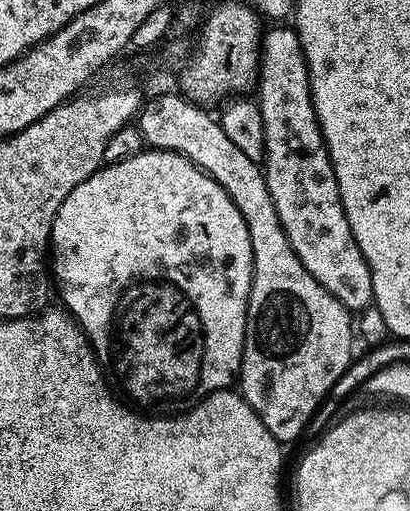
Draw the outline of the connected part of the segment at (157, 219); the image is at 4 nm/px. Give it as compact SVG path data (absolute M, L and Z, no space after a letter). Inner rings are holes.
M153 148L116 164L103 164L61 202L61 210L57 210L53 218L49 256L53 261L54 279L56 276L60 280L62 307L83 329L112 389L119 384L119 360L107 360L109 354L103 352L103 344L127 344L131 352L135 352L135 344L139 344L143 352L151 352L151 348L159 352L159 340L179 344L179 340L171 340L171 336L175 336L175 328L171 328L175 320L143 320L147 312L143 312L143 304L135 300L135 296L143 292L139 280L175 280L175 284L183 288L183 296L191 300L191 308L179 308L179 312L171 312L171 316L183 316L183 312L187 312L187 320L199 324L191 348L203 348L203 368L199 368L203 384L179 384L179 388L191 388L191 396L187 396L187 392L175 392L175 396L167 392L167 396L163 396L163 392L155 392L155 384L135 384L135 388L127 388L122 397L128 405L133 403L135 396L143 396L147 404L142 404L138 411L152 416L174 416L186 412L204 396L230 389L234 380L236 383L243 367L253 246L241 210L233 206L223 187L192 160L176 152Z

